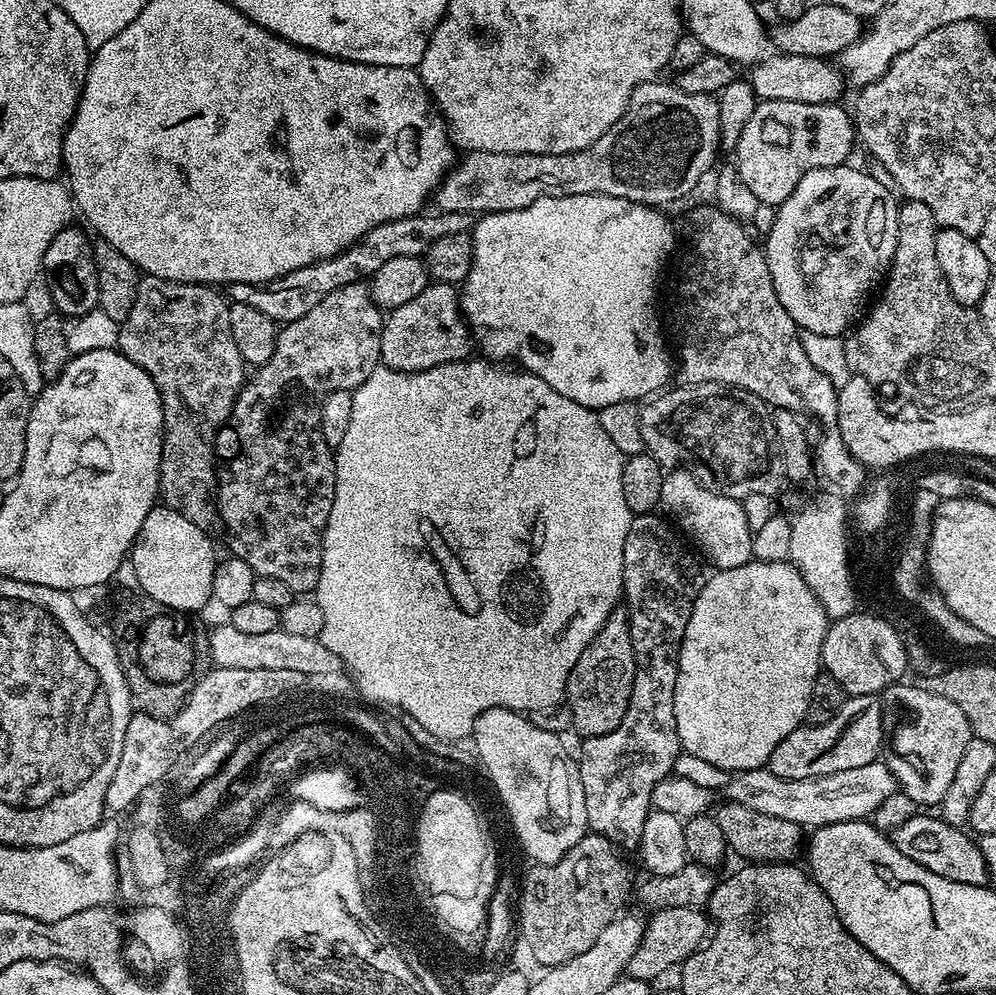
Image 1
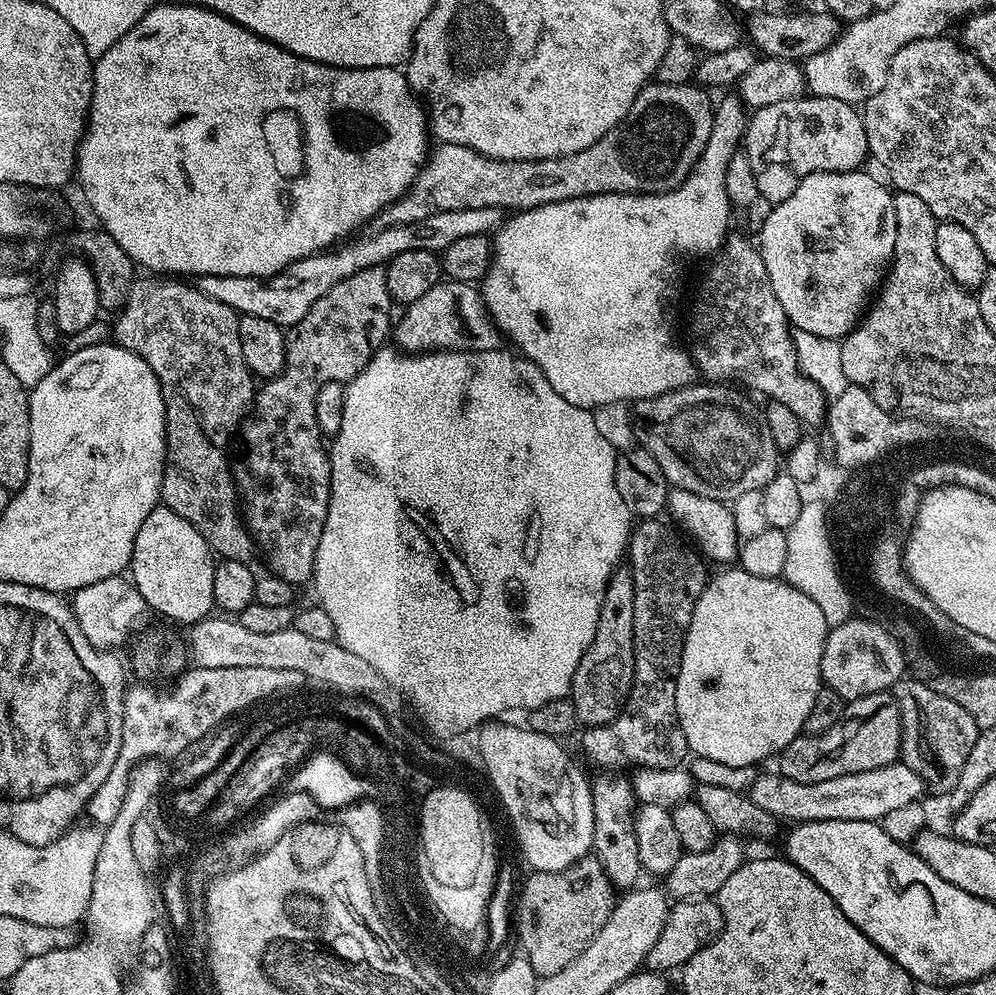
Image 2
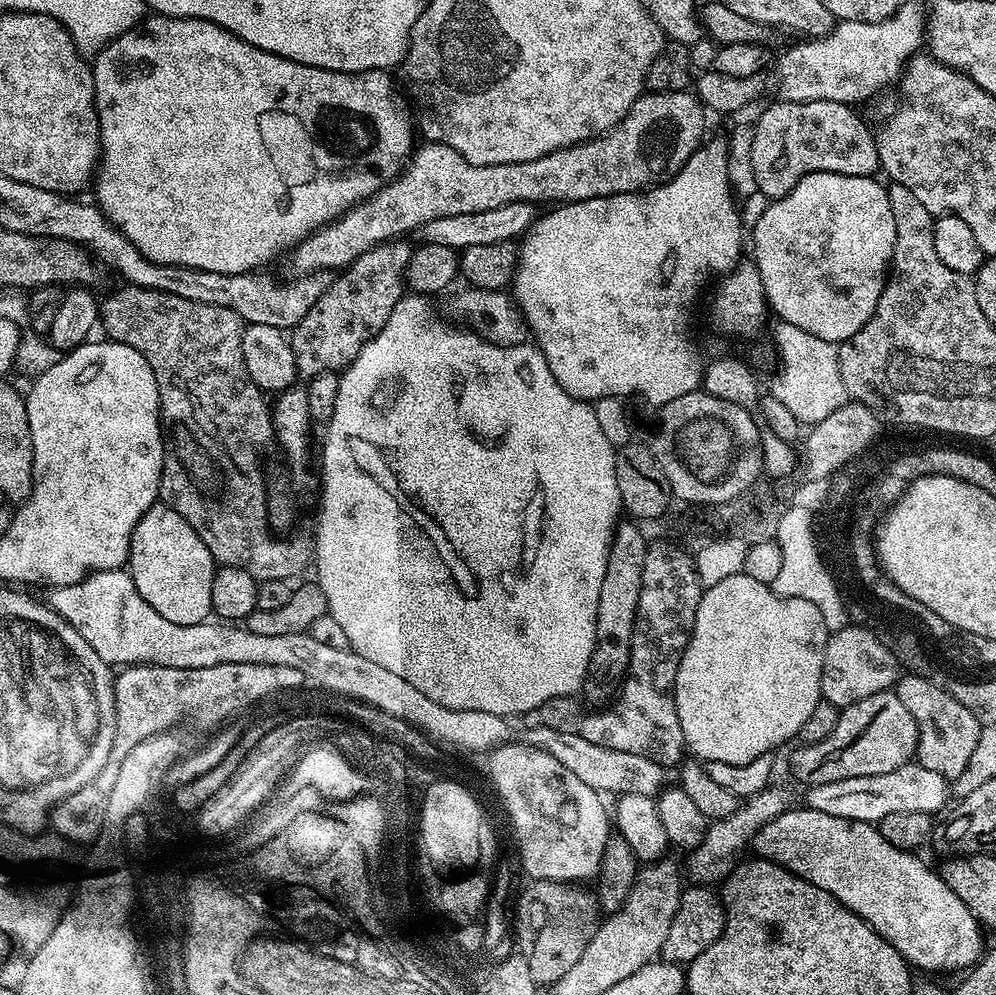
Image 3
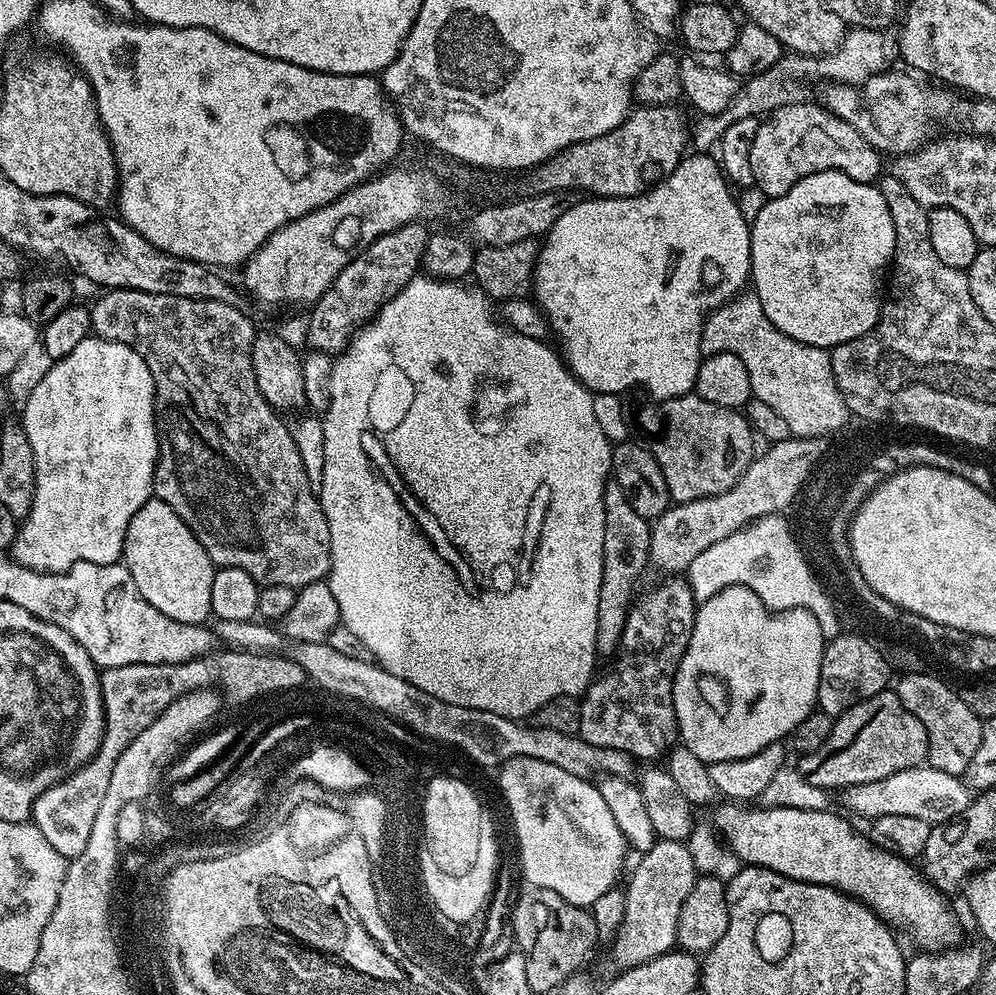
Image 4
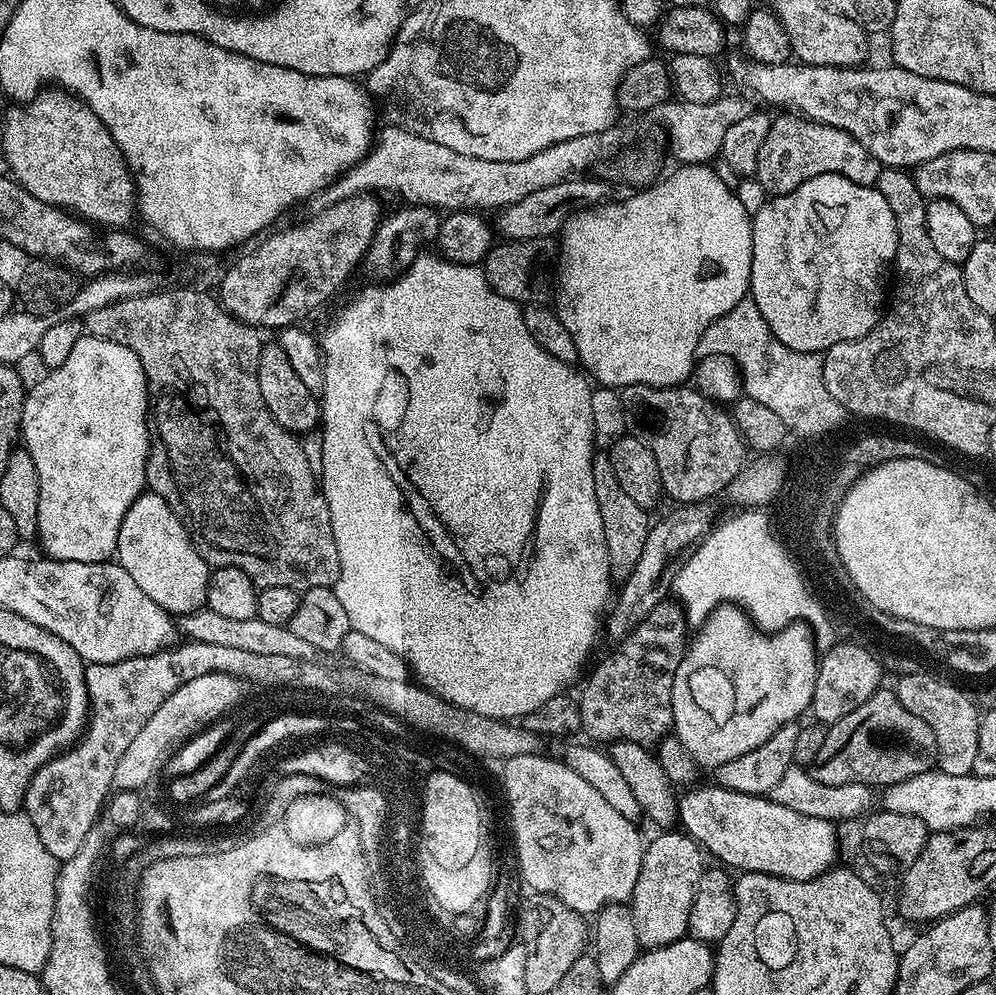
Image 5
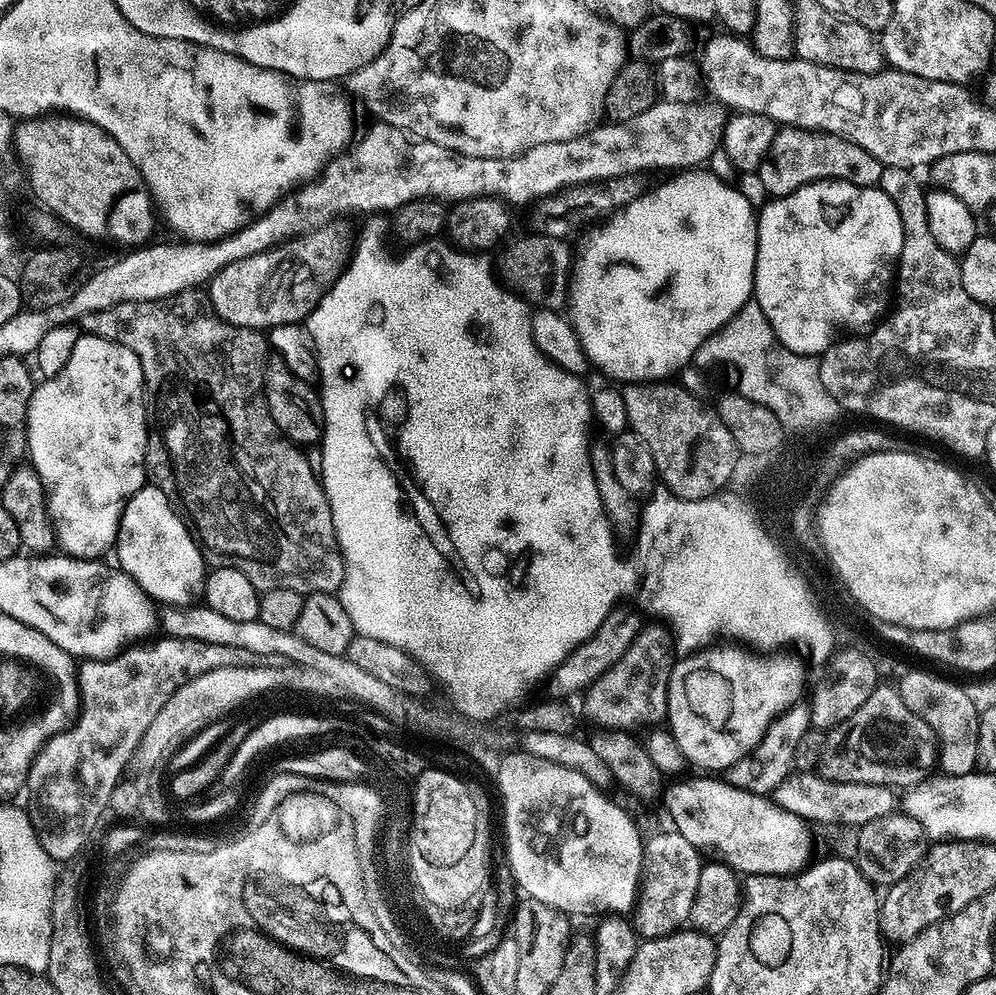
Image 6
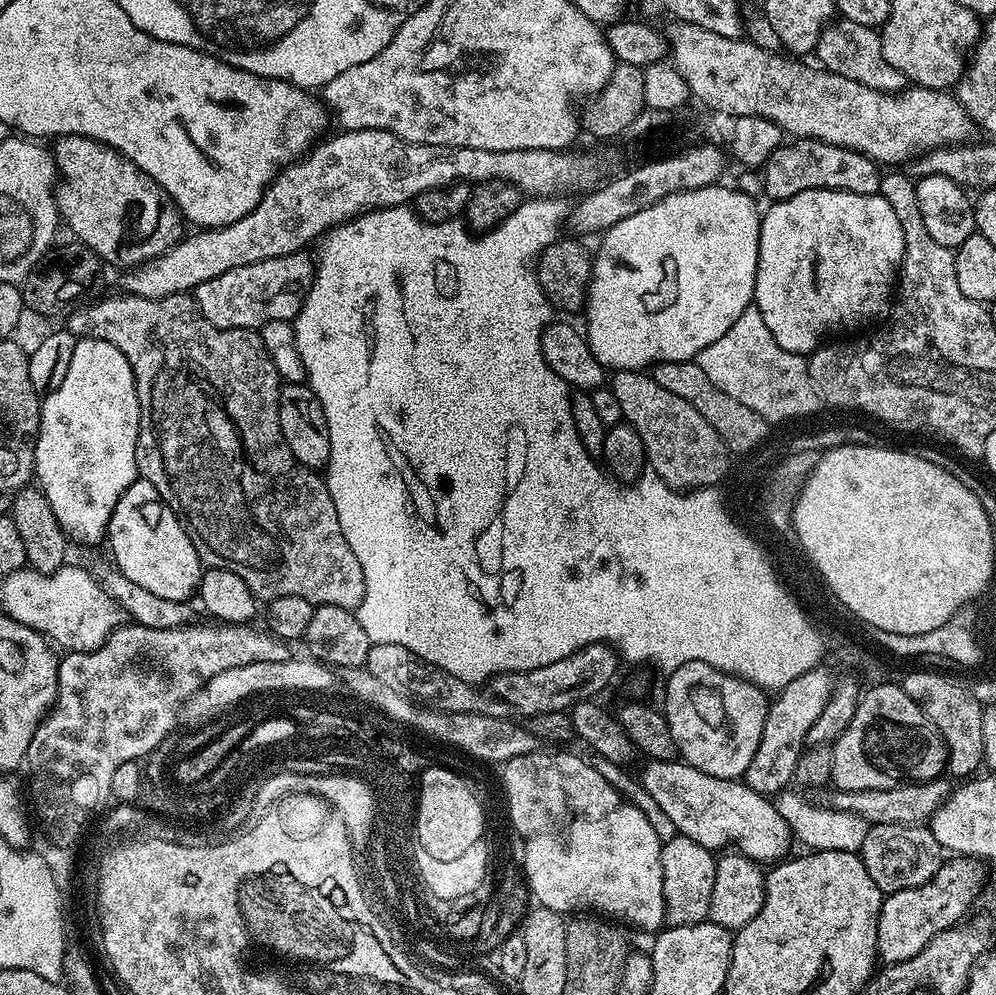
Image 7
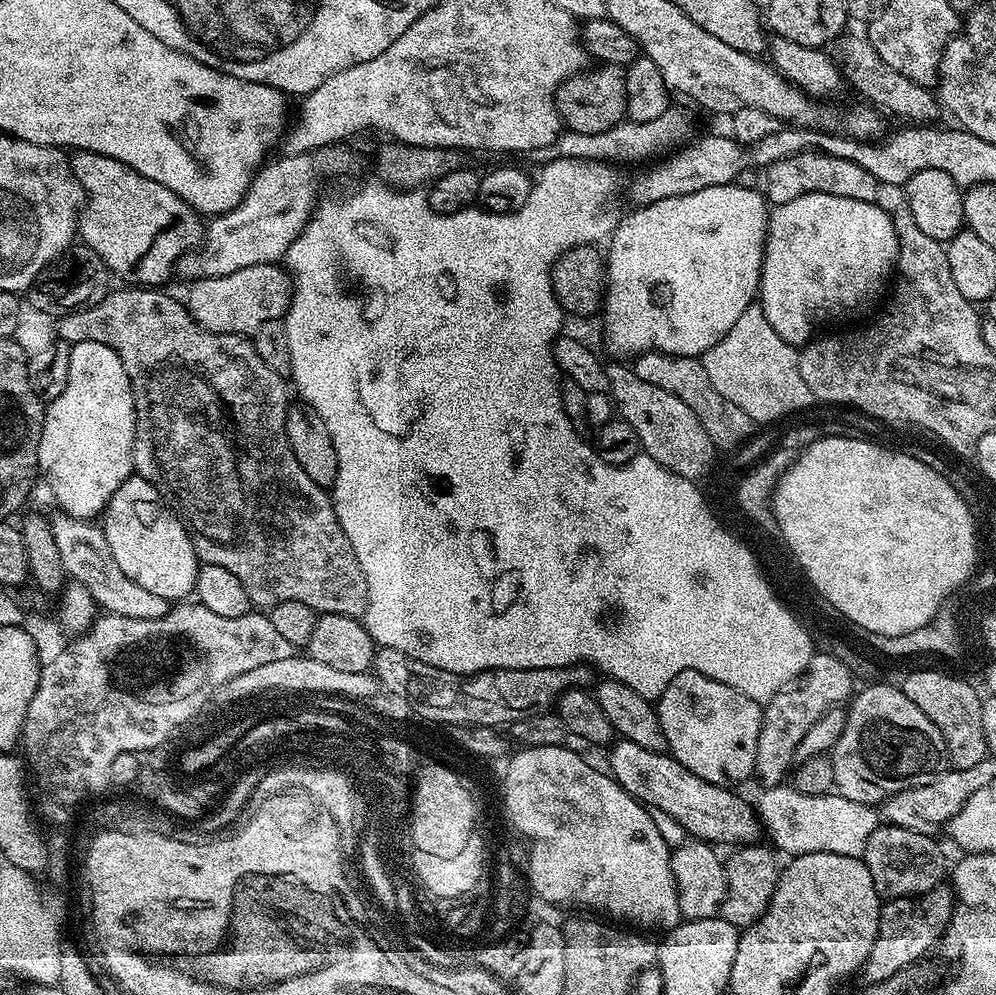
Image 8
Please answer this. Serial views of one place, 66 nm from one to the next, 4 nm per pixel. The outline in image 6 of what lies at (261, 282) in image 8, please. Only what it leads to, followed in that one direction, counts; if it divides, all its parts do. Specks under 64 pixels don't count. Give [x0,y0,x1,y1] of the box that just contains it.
[206,228,346,330]

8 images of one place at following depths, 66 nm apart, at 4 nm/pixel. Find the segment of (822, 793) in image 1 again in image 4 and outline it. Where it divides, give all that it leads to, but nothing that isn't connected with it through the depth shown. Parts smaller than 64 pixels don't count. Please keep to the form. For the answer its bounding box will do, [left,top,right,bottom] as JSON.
[839,766,974,826]

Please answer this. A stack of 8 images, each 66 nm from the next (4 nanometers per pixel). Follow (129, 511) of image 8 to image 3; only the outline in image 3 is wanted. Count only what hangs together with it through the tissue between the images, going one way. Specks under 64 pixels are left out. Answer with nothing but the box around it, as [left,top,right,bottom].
[127,502,218,626]

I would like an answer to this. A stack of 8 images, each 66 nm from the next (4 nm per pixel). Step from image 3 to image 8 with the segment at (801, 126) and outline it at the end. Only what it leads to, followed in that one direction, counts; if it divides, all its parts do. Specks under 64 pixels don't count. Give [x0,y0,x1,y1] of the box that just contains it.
[762,152,880,206]

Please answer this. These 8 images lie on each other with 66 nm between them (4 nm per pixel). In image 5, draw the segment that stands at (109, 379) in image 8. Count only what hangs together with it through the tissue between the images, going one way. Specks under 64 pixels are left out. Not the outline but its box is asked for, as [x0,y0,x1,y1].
[22,335,150,563]

